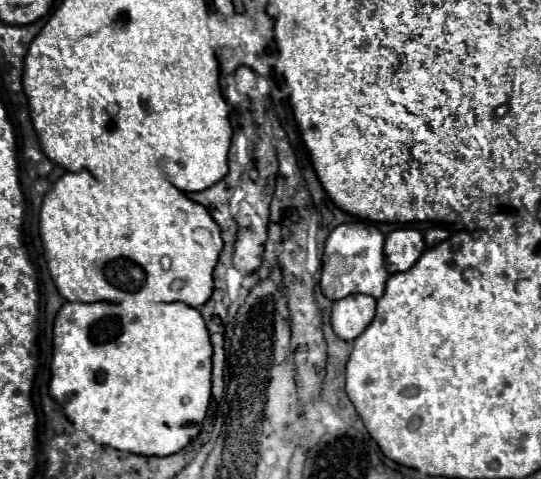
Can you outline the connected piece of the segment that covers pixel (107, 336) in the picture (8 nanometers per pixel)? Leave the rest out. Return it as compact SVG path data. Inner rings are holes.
M65 302L61 310L55 316L55 326L53 326L53 359L51 360L51 384L49 384L49 394L63 406L63 412L67 418L75 424L81 426L95 442L131 452L131 454L141 454L141 456L171 456L179 450L183 450L199 432L211 402L211 342L209 342L209 332L205 326L203 316L197 312L197 308L191 308L183 302L169 302L169 304L153 304L147 306L145 312L141 314L125 314L119 312L119 324L111 322L109 316L115 312L115 306L109 302L93 302L93 304L71 304ZM97 322L105 322L109 332L91 332L91 328Z

